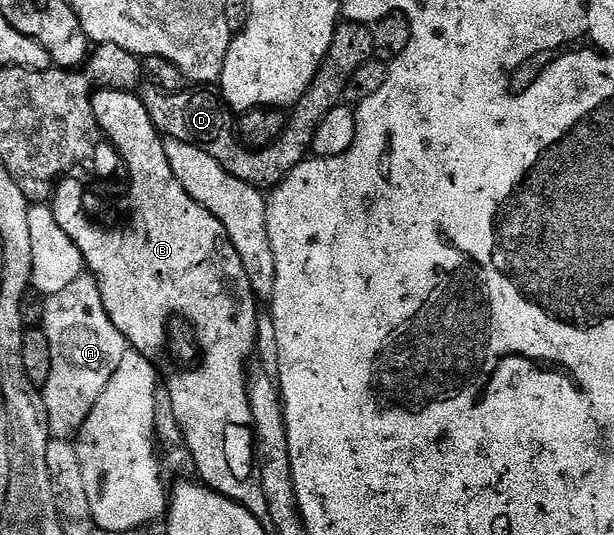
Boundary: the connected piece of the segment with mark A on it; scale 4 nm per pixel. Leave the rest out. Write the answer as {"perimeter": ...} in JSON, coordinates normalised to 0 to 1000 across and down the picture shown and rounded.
{"perimeter":[[[143,508],[116,523],[109,538],[78,551],[72,564],[65,607],[83,658],[83,695],[70,723],[73,770],[81,813],[93,822],[112,822],[132,806],[142,778],[148,778],[148,763],[155,763],[155,748],[168,740],[174,710],[187,703],[187,688],[194,688],[194,673],[207,658],[207,641],[187,606],[181,606],[158,527]]]}

